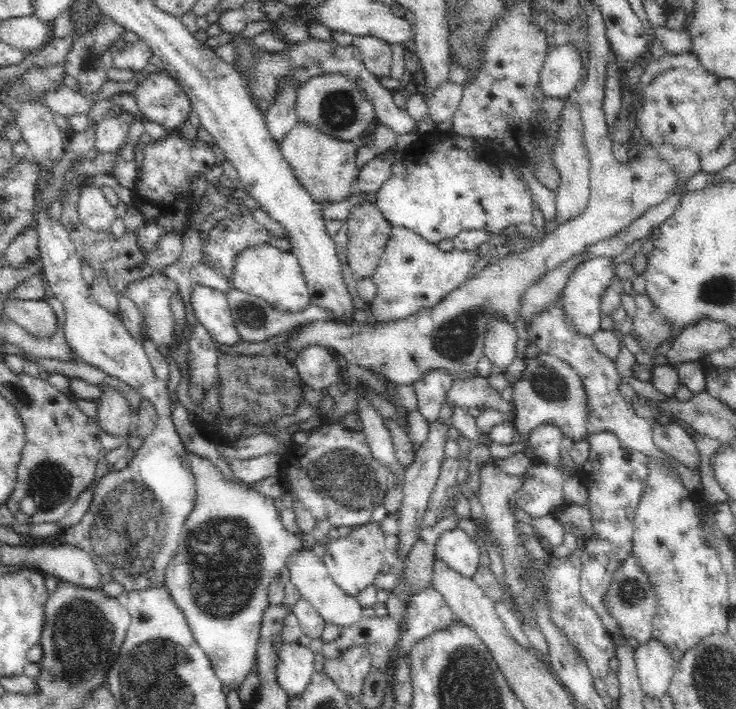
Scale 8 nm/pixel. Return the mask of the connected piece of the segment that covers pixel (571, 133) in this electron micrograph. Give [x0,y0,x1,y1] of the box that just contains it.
[554,105,590,224]

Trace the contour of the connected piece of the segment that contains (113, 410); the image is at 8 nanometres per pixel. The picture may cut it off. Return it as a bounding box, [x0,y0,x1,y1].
[97,387,134,436]

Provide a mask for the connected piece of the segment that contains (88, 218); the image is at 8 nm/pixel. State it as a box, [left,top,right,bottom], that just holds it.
[78,185,116,229]

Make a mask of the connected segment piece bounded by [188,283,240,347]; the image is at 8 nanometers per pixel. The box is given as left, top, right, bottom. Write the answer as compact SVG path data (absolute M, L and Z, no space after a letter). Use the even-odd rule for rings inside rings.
M192 283L188 304L196 322L204 327L214 344L225 347L240 342L240 337L234 329L234 320L228 310L226 296L222 291Z

